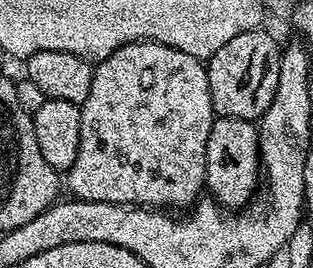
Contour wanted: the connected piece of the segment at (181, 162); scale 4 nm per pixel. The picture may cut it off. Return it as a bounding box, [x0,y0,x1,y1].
[66,41,214,211]

